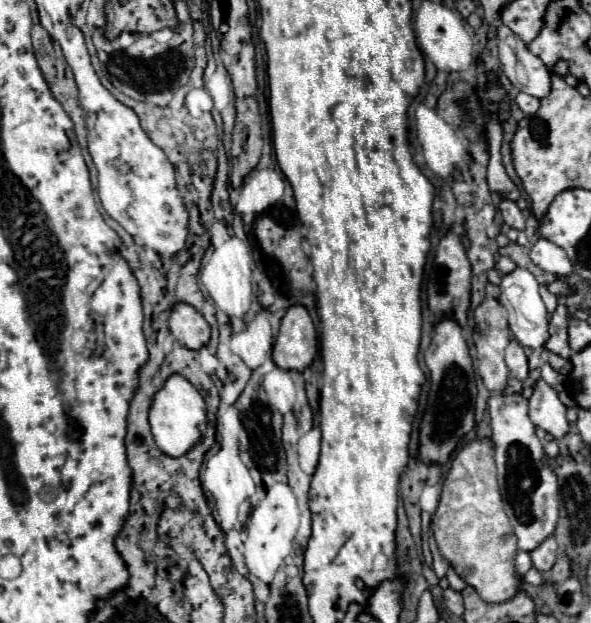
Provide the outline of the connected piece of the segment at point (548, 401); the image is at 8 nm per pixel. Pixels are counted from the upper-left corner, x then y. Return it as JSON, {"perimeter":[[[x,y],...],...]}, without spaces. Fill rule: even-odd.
{"perimeter":[[[538,380],[534,386],[534,394],[530,396],[530,420],[552,434],[556,440],[562,438],[570,422],[566,418],[566,406],[558,400],[558,394],[554,388],[550,388],[544,380]]]}

